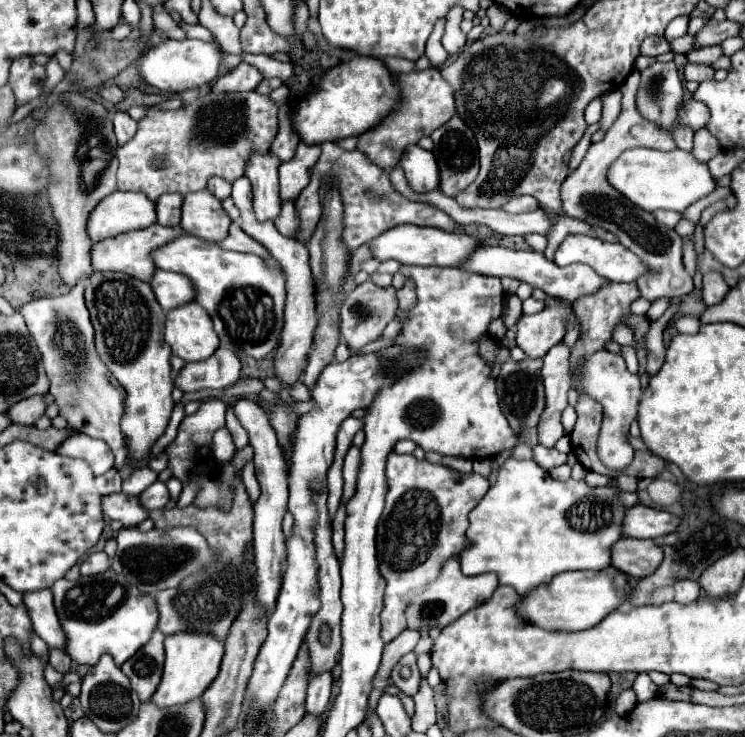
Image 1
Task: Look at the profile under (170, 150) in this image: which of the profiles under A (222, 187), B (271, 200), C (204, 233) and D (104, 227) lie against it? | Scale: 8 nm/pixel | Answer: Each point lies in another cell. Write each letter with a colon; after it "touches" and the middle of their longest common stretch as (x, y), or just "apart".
A: touches (220, 177)
B: touches (249, 159)
C: touches (194, 191)
D: touches (138, 190)

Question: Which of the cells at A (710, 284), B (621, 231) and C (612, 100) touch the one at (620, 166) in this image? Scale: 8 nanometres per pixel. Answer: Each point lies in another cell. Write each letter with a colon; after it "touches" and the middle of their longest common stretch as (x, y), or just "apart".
A: apart
B: touches (620, 192)
C: apart

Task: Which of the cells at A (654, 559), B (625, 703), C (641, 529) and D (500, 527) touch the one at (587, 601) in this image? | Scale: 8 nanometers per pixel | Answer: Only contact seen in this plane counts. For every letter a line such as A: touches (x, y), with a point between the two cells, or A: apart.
A: touches (620, 570)
B: apart
C: apart
D: touches (564, 572)

